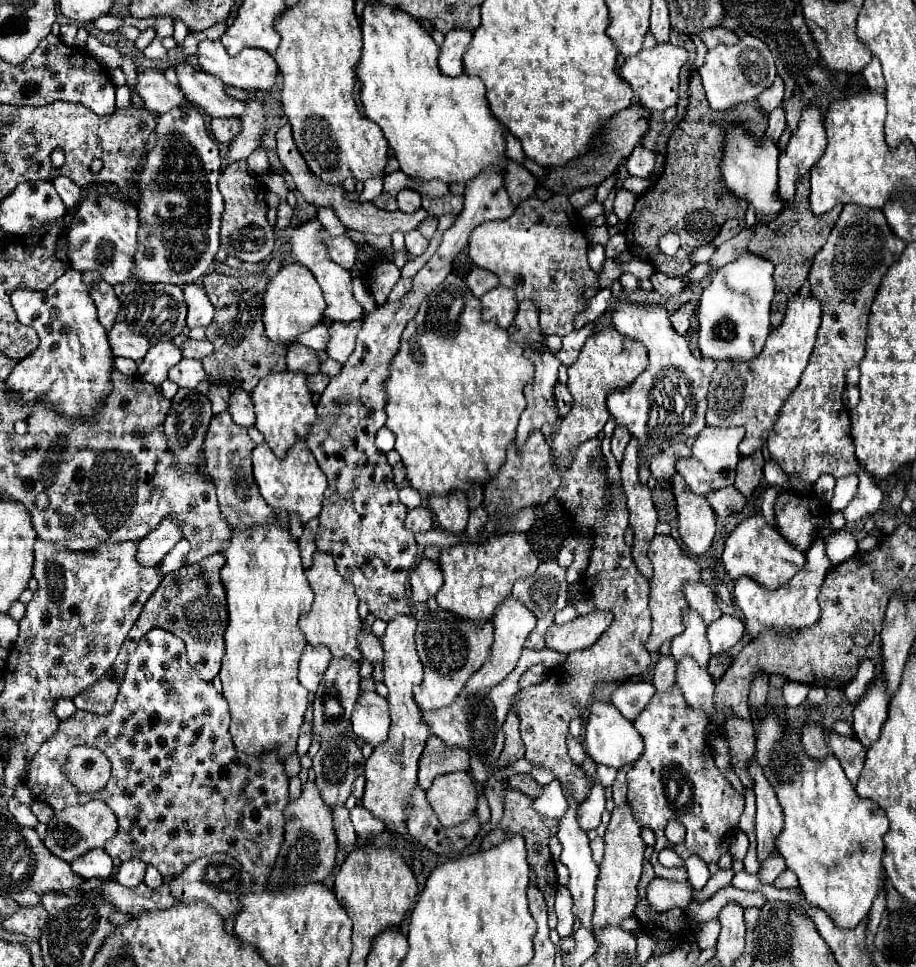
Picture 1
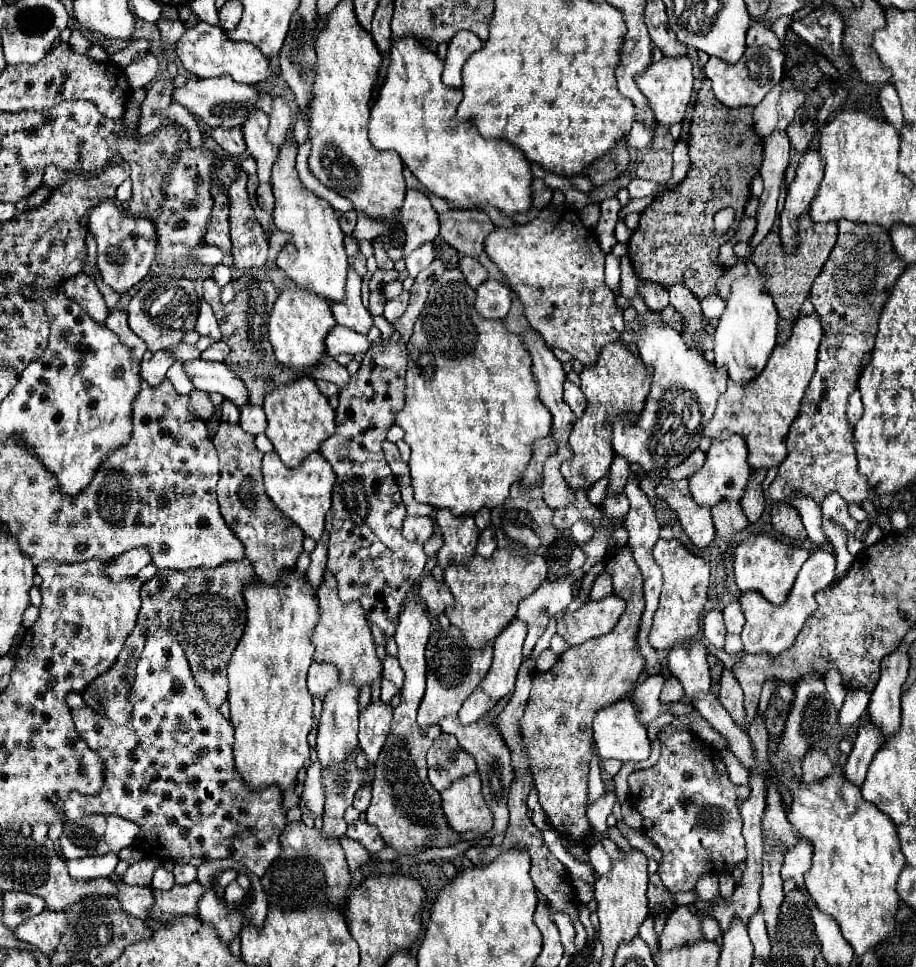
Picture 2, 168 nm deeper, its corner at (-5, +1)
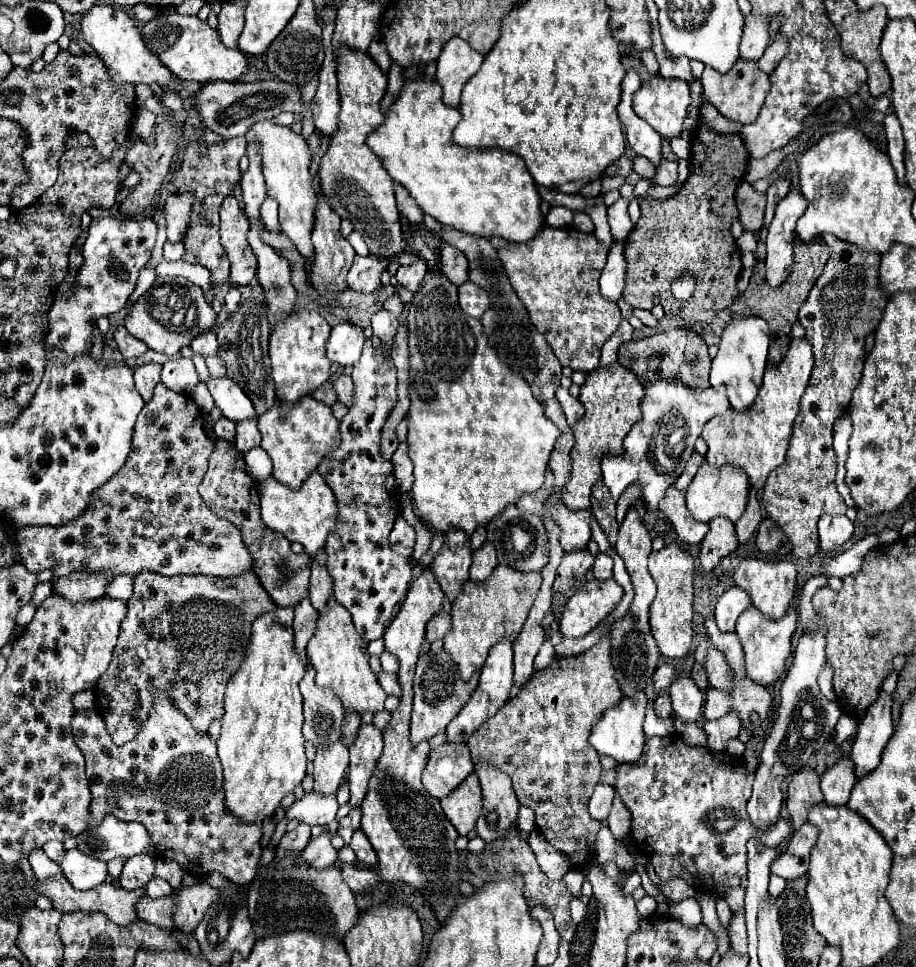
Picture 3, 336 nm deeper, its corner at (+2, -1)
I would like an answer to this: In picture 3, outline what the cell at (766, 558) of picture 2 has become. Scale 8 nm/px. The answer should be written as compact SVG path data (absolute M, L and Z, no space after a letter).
M743 560L739 568L735 570L735 584L743 588L751 600L753 606L763 612L765 618L769 620L779 620L785 616L785 612L791 606L791 600L795 596L795 586L797 586L797 566L795 562L789 560L775 560L775 562L765 562L765 560Z

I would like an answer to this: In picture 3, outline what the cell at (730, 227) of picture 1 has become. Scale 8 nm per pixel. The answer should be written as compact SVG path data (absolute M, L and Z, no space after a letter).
M743 182L735 192L735 202L739 208L739 222L743 224L743 228L757 232L763 224L765 194L755 192L749 182Z

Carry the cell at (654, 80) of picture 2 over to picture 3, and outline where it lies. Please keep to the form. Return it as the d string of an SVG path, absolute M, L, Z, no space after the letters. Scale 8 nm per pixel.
M657 76L653 82L639 88L633 100L633 110L663 138L671 140L681 134L689 104L689 84Z

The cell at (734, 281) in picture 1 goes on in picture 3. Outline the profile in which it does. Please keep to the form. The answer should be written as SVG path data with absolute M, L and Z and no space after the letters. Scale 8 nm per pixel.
M745 318L745 320L731 320L725 328L719 352L713 358L711 366L711 386L719 388L721 384L727 388L727 398L733 410L743 412L749 410L757 398L757 392L763 382L763 372L767 366L767 346L769 346L769 326L761 318Z

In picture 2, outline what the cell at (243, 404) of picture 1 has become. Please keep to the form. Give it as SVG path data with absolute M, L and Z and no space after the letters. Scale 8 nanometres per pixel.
M244 404L240 406L240 426L248 432L248 434L260 434L266 430L266 414L260 406L252 406L252 404Z

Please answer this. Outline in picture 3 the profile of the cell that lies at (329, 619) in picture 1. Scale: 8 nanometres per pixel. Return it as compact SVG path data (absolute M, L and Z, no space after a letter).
M333 598L329 600L329 610L319 616L317 622L317 632L309 640L307 654L311 660L311 666L317 670L317 686L321 688L331 688L343 708L353 714L363 714L363 712L383 712L383 702L387 698L385 690L379 686L377 676L369 668L369 652L367 652L367 642L357 636L353 628L353 620L349 616L349 610L341 604L337 604Z

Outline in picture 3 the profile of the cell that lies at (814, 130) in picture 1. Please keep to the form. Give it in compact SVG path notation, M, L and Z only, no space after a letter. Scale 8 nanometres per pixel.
M789 192L777 206L773 222L767 234L767 284L777 288L785 282L793 266L793 240L795 240L795 224L807 210L805 198L799 192Z

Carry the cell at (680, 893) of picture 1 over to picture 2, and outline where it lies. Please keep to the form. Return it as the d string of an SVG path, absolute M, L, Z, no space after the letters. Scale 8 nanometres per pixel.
M678 906L666 920L664 932L660 936L660 950L680 948L698 940L702 940L702 934L696 916L690 914L688 906Z

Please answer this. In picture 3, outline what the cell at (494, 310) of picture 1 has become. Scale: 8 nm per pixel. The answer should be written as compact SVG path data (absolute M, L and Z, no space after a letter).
M473 282L461 284L457 288L457 296L459 296L461 310L473 318L481 318L485 308L489 308L489 296L485 294L485 290L477 288L477 284Z

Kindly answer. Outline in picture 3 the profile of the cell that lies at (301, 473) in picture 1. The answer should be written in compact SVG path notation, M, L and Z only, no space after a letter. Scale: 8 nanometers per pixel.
M313 472L313 476L309 476L309 480L305 480L297 492L291 492L291 488L285 488L285 484L269 478L261 482L261 518L271 530L281 532L291 542L299 542L313 558L317 550L325 546L327 536L335 530L337 500L319 472Z

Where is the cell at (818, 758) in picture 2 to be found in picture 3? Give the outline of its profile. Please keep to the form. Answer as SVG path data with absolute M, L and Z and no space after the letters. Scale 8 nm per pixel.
M801 768L793 774L789 788L787 788L787 810L791 816L793 828L801 828L807 820L807 810L813 804L821 804L823 796L819 790L819 776L811 768Z

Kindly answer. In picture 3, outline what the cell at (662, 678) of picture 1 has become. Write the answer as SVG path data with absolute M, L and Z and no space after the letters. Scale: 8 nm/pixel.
M661 692L653 704L653 710L659 718L671 718L673 712L671 712L671 698L667 692Z

